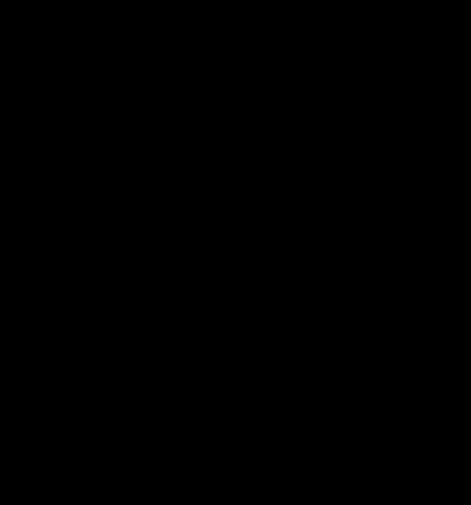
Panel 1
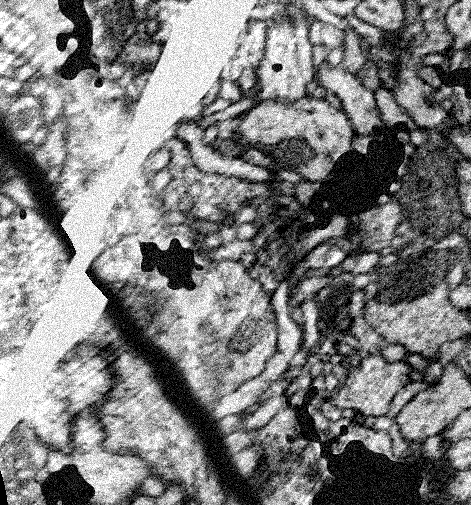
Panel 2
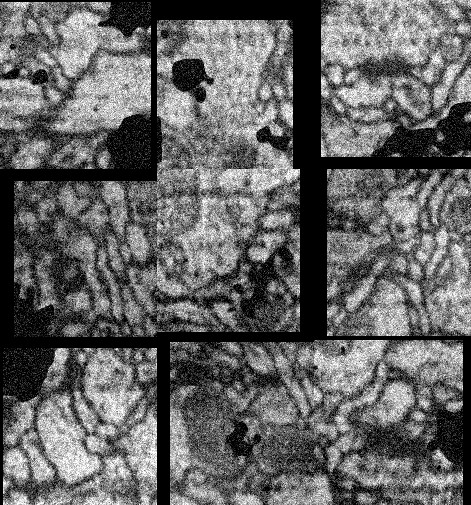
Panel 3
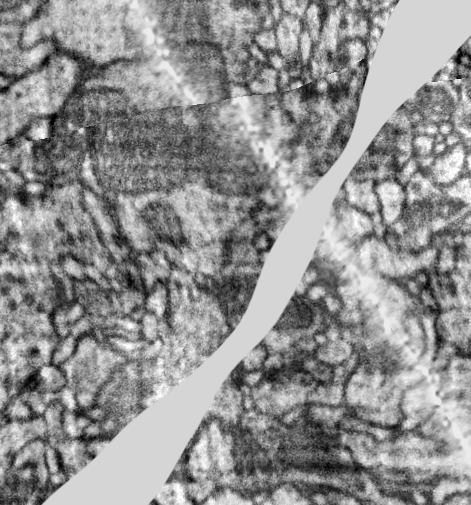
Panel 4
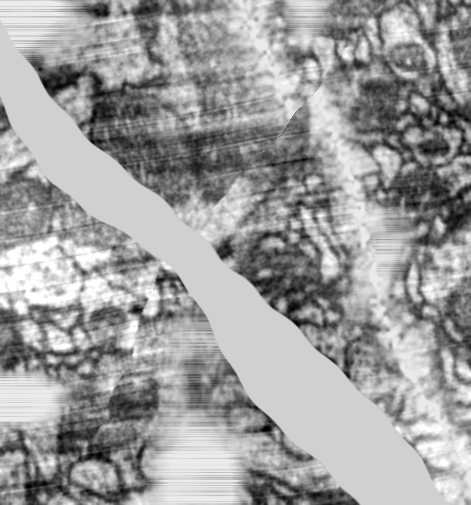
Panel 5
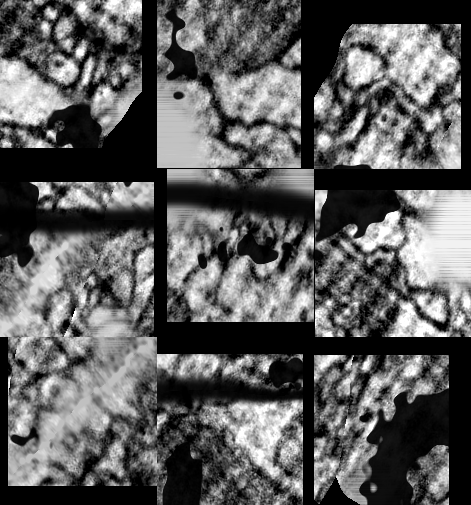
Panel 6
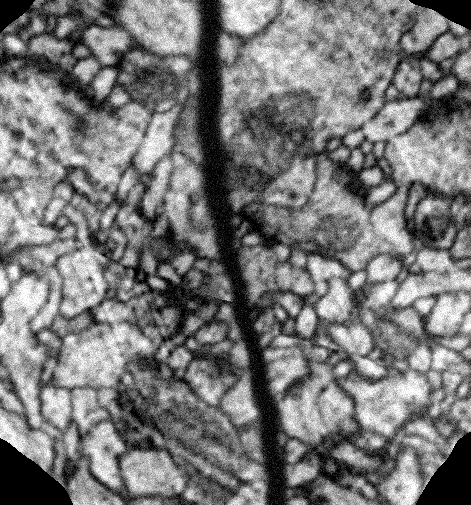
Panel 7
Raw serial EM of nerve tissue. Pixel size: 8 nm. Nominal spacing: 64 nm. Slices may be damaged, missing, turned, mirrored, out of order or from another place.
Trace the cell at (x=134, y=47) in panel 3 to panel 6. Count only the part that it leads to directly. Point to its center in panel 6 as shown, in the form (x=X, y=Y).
(x=272, y=159)

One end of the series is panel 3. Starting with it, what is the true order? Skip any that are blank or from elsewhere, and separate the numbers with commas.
3, 2, 7, 6, 4, 5

